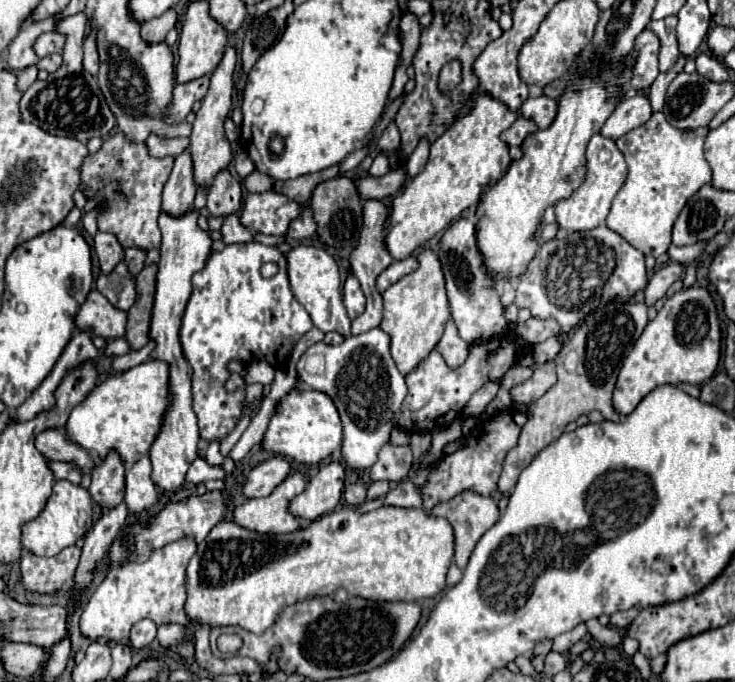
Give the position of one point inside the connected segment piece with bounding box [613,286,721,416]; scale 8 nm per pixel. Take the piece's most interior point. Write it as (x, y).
(682, 343)

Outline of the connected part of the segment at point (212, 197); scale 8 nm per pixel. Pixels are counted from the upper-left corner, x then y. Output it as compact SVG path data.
M227 168L213 178L207 196L207 210L213 216L227 216L241 210L241 184Z

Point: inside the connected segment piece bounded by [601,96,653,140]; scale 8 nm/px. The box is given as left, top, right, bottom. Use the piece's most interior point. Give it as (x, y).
(634, 110)

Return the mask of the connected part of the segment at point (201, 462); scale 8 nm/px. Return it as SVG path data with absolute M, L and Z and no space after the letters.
M197 456L195 462L189 466L187 470L187 482L191 484L199 484L199 482L207 482L207 480L223 480L225 478L225 468L223 466L211 466L203 456Z

